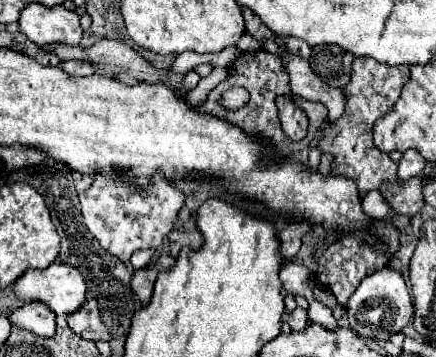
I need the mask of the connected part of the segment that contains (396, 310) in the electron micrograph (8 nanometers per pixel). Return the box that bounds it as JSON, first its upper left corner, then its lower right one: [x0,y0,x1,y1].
[345,267,413,339]

